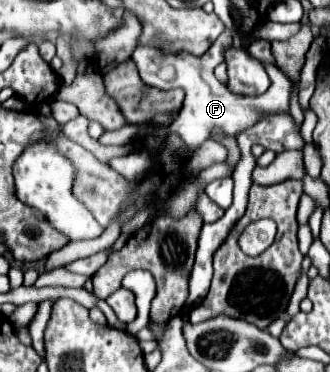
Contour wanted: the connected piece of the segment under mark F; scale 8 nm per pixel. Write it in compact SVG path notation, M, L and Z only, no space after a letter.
M225 29L219 35L219 39L209 47L209 51L205 55L201 55L201 57L193 57L189 53L163 55L159 49L155 49L151 45L139 45L131 55L131 59L137 65L139 77L147 85L157 87L157 89L181 87L185 91L181 115L175 117L175 121L173 121L173 125L169 129L173 133L177 133L189 145L189 149L199 147L203 141L207 141L213 135L213 131L221 131L227 137L237 137L245 129L257 125L267 115L289 113L289 99L293 95L293 83L273 64L263 64L270 77L271 87L259 97L243 97L243 95L229 93L229 89L221 81L217 81L217 77L213 75L213 69L219 63L223 63L225 51L231 45L231 39L233 39L231 31Z

